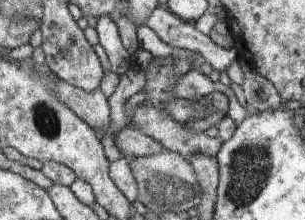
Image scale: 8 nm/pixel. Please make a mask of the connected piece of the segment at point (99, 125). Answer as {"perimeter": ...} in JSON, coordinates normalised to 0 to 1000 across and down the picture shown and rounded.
{"perimeter":[[[197,359],[187,368],[187,427],[213,477],[236,486],[239,514],[275,536],[318,600],[351,614],[364,500],[328,395],[311,414],[289,414]]]}

